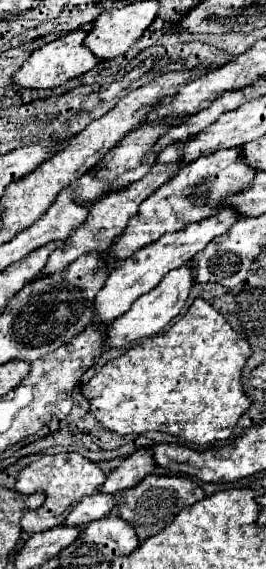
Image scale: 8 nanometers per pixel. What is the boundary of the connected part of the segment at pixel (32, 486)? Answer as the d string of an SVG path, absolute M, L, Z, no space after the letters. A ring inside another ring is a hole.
M58 453L58 455L48 455L48 457L42 457L40 461L30 463L26 469L20 471L16 481L16 491L20 493L44 491L46 501L40 509L28 511L22 517L22 529L26 533L38 533L38 531L48 531L52 527L62 525L68 513L80 503L80 499L84 495L96 493L104 481L106 481L106 475L102 473L102 469L90 459L82 457L80 453Z

